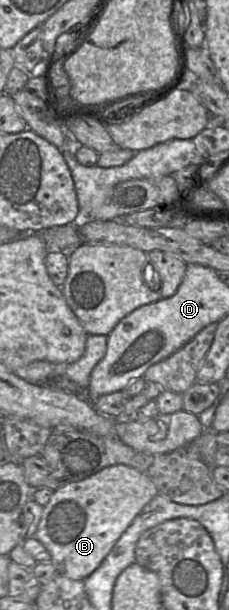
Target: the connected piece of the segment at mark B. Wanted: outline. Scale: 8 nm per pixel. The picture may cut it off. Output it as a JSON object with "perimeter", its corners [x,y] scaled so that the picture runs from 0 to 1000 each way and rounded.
{"perimeter":[[[533,761],[459,766],[376,785],[236,803],[188,831],[140,880],[205,900],[253,939],[367,952],[437,928],[568,857],[686,810],[690,803],[638,774]]]}

